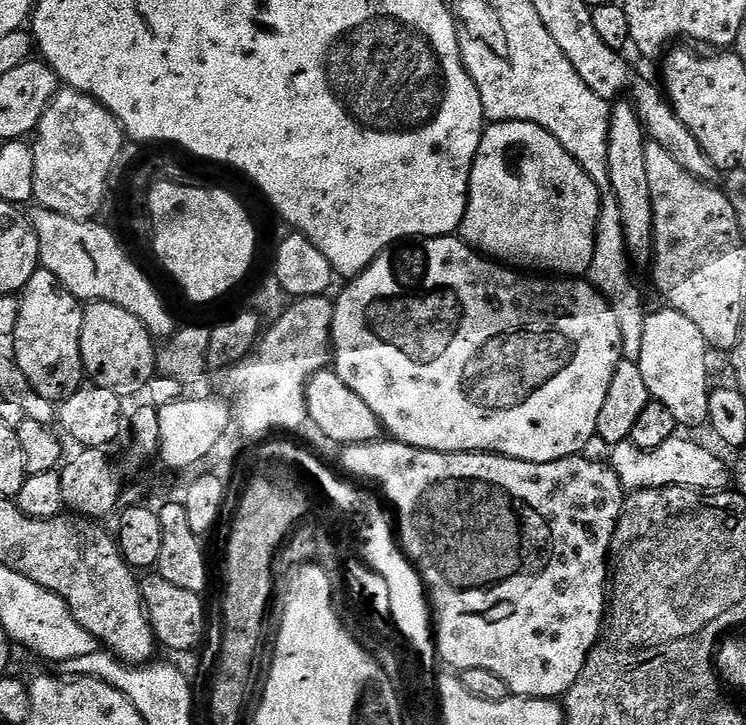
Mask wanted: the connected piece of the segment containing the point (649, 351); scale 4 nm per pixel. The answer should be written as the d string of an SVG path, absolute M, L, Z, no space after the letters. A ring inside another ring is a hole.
M667 306L661 309L661 312L649 311L645 315L645 333L642 335L642 352L638 361L642 382L646 382L649 397L674 414L677 425L707 425L710 410L709 346L702 338L702 330L698 330L686 314Z

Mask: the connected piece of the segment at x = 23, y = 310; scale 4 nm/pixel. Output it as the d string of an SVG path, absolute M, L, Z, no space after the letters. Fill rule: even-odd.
M43 266L36 269L36 273L26 282L24 291L19 293L20 309L18 310L18 326L10 337L10 344L16 347L14 359L21 367L22 373L29 379L33 390L51 402L65 400L74 394L85 383L86 373L82 354L80 353L80 339L82 338L82 318L84 308L81 301L77 300L54 274L50 274Z

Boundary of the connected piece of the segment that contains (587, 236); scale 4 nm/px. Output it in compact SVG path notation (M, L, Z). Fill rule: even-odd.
M521 120L492 122L484 129L484 137L472 163L468 205L458 235L477 252L505 266L580 278L587 273L594 258L601 195L590 174L545 128Z

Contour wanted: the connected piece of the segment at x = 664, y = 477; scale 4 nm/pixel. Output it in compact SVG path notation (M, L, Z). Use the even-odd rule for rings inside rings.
M683 435L671 436L662 446L654 450L642 450L634 446L629 439L621 444L611 445L612 460L610 466L620 479L620 485L628 492L637 492L643 488L693 488L696 492L711 494L723 492L730 484L730 468L724 465L720 456L715 456L708 448L695 444L692 440L683 440Z

